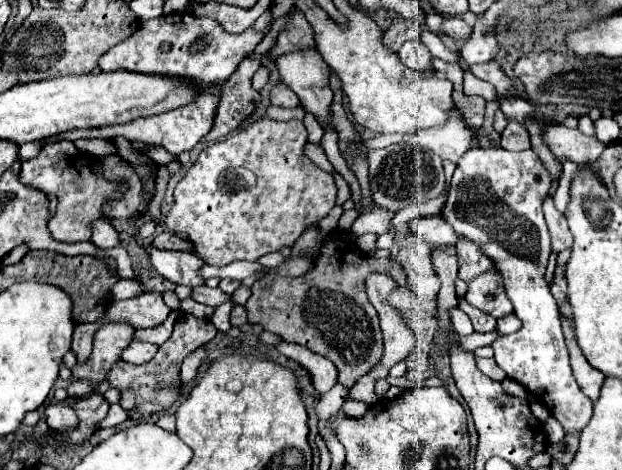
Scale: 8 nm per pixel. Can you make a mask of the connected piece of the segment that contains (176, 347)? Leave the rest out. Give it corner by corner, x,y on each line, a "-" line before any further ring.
178,314
172,336
158,348
156,356
150,362
142,366
116,362
116,366
112,366
112,370
106,374
106,382
112,388
120,390
122,394
120,406
130,414
130,420
140,420
154,412
166,412
176,400
180,400
182,394
182,382
178,376
180,366
184,358
200,346
204,346
204,318

